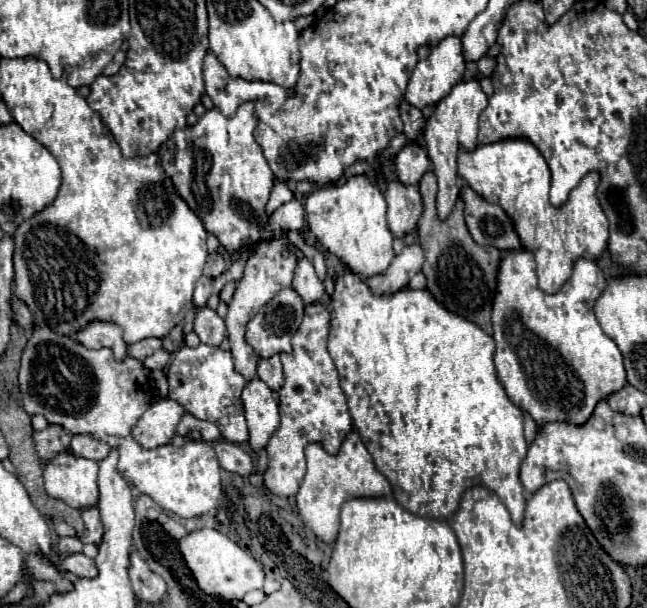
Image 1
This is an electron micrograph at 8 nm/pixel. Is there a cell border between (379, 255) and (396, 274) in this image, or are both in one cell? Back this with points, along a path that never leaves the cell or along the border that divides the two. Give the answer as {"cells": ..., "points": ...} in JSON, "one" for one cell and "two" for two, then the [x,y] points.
{"cells":"two","points":[[364,279],[386,273],[386,270],[390,267],[392,260],[395,258],[395,255]]}

